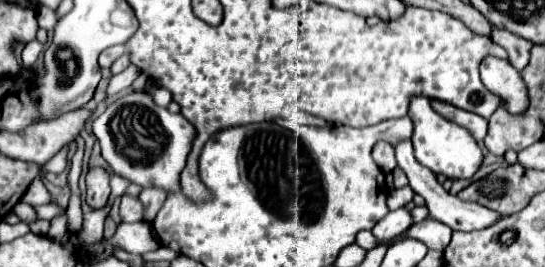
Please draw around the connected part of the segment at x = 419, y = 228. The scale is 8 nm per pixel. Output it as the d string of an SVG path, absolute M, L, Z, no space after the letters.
M425 219L421 223L413 223L411 229L401 235L401 237L393 237L389 243L397 243L401 239L417 239L421 243L425 243L429 249L437 249L443 251L443 247L447 247L447 243L451 241L451 229L435 219Z

